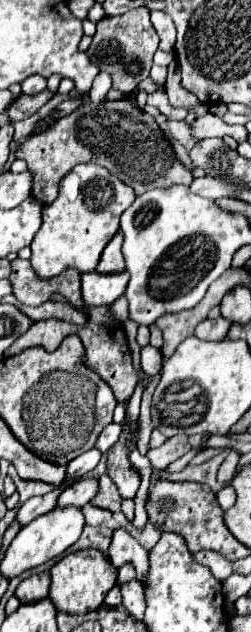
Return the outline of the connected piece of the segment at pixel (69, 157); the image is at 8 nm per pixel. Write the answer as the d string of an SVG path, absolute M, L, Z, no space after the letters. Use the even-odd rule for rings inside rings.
M128 100L100 104L86 102L72 114L56 120L44 132L24 140L16 150L16 158L26 160L28 170L34 174L32 196L40 200L44 206L56 200L60 180L76 164L86 162L94 162L110 170L114 176L126 182L136 196L144 194L146 190L168 188L172 184L190 186L190 180L194 178L190 168L186 168L176 158L174 148L156 124L154 116L142 114Z

